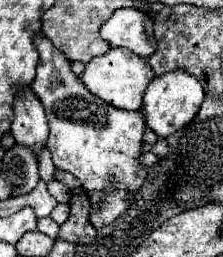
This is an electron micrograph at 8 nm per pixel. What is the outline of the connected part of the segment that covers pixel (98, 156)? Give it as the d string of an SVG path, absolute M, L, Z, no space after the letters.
M36 36L34 44L40 58L36 66L36 78L32 82L32 92L42 102L48 118L50 136L46 146L52 152L54 166L74 174L88 196L94 192L102 194L102 204L98 208L90 208L90 224L100 230L128 210L132 204L128 194L136 192L148 176L148 166L140 164L144 146L142 134L146 128L144 118L140 112L112 108L88 92L82 80L70 70L68 58L56 50L46 36Z

